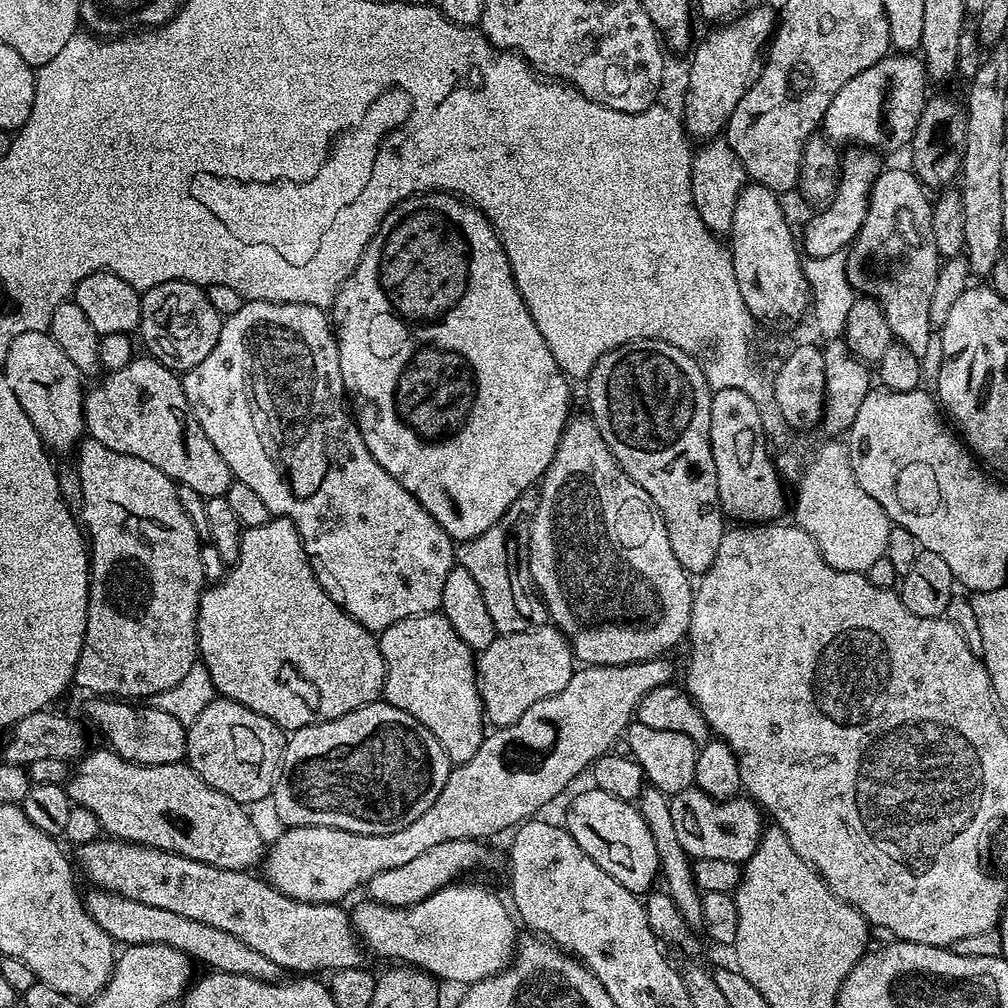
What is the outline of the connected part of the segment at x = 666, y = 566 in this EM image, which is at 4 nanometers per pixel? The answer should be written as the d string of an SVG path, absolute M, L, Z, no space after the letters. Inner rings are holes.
M583 414L584 416L573 415L569 419L568 425L562 430L562 438L556 447L554 458L550 462L550 466L543 474L542 479L538 484L538 499L536 501L536 515L530 521L530 527L526 532L526 540L528 536L528 564L526 560L526 572L532 575L532 580L536 583L536 588L540 591L540 596L544 599L543 607L546 609L546 616L549 621L557 628L560 633L568 639L568 645L572 648L573 657L581 665L587 666L590 664L601 664L602 666L618 666L619 664L637 664L643 660L655 660L668 654L668 651L675 646L676 643L683 641L688 635L688 627L690 626L690 610L692 609L692 593L694 591L694 584L691 580L689 573L685 572L684 568L678 562L678 558L674 558L674 550L670 547L670 534L666 530L666 522L662 518L662 514L658 510L658 506L654 506L654 502L650 498L650 494L646 494L646 490L642 490L642 486L638 486L630 479L627 474L622 470L622 466L616 461L615 454L610 450L610 446L606 446L606 438L602 438L602 430L598 430L598 426L592 421L591 415Z

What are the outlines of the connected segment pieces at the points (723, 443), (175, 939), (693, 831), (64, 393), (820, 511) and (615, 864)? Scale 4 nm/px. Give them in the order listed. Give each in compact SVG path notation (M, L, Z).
M742 389L718 390L713 392L711 398L711 454L714 455L715 474L718 477L719 504L727 519L740 524L773 523L783 517L781 514L786 506L781 482L783 479L773 457L767 452L768 439L763 432L758 404L759 401L755 397L743 393Z
M93 887L92 893L83 897L89 914L110 934L110 938L120 946L129 944L161 944L174 946L174 950L182 950L182 954L192 957L195 961L204 962L213 971L242 974L246 977L258 978L260 981L279 983L284 971L276 962L272 962L246 946L241 939L220 930L216 926L198 922L194 918L182 918L182 914L173 914L170 910L162 910L158 906L146 906L146 902L134 902L130 898L122 898L104 888Z
M695 786L671 797L670 814L678 842L692 860L722 858L722 862L743 865L744 861L754 854L766 827L762 809L755 800L751 798L715 800L710 798L710 794Z
M48 332L18 334L10 350L6 350L2 375L6 378L6 382L10 382L14 398L18 398L22 410L26 410L26 418L30 418L34 430L38 430L44 447L53 453L68 451L71 453L86 432L84 426L86 384L83 384L85 381L78 366L74 366L74 362L66 358L62 346L58 346L58 342L54 342L54 338Z
M838 440L828 442L801 473L795 523L814 538L828 565L847 572L867 573L884 556L892 523L882 506L858 486L847 447Z
M588 786L572 800L568 808L568 833L626 890L644 894L653 887L655 880L661 875L658 846L654 846L654 834L650 834L650 826L642 818L639 807L635 803L614 798L614 794L606 794L606 790Z

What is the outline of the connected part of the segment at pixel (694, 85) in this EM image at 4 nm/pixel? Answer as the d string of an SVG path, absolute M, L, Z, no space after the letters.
M767 6L752 8L727 22L721 23L700 45L695 45L692 65L688 68L688 89L684 92L682 123L693 141L703 142L719 137L734 114L734 106L742 102L742 94L750 90L762 67L766 45L776 31L778 16Z

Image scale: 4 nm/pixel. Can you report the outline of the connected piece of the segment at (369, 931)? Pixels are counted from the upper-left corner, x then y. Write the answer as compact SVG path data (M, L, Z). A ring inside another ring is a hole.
M453 882L439 888L434 894L430 894L430 898L411 904L408 908L389 908L386 904L375 902L360 904L356 909L351 909L352 928L371 955L373 952L376 956L385 956L386 959L392 960L388 962L403 962L405 965L420 968L440 982L449 980L452 984L467 986L496 976L509 967L513 959L518 943L517 921L509 905L505 901L504 905L490 889L483 888L480 884L460 883L464 882Z

